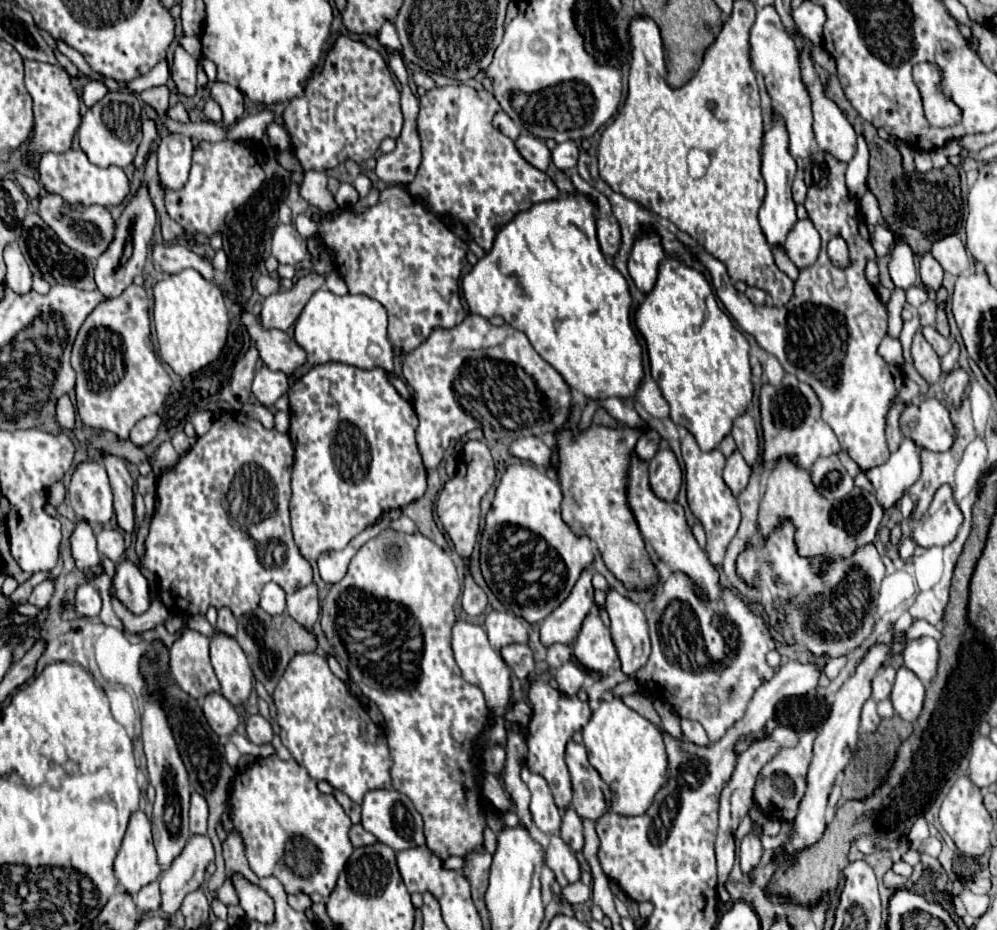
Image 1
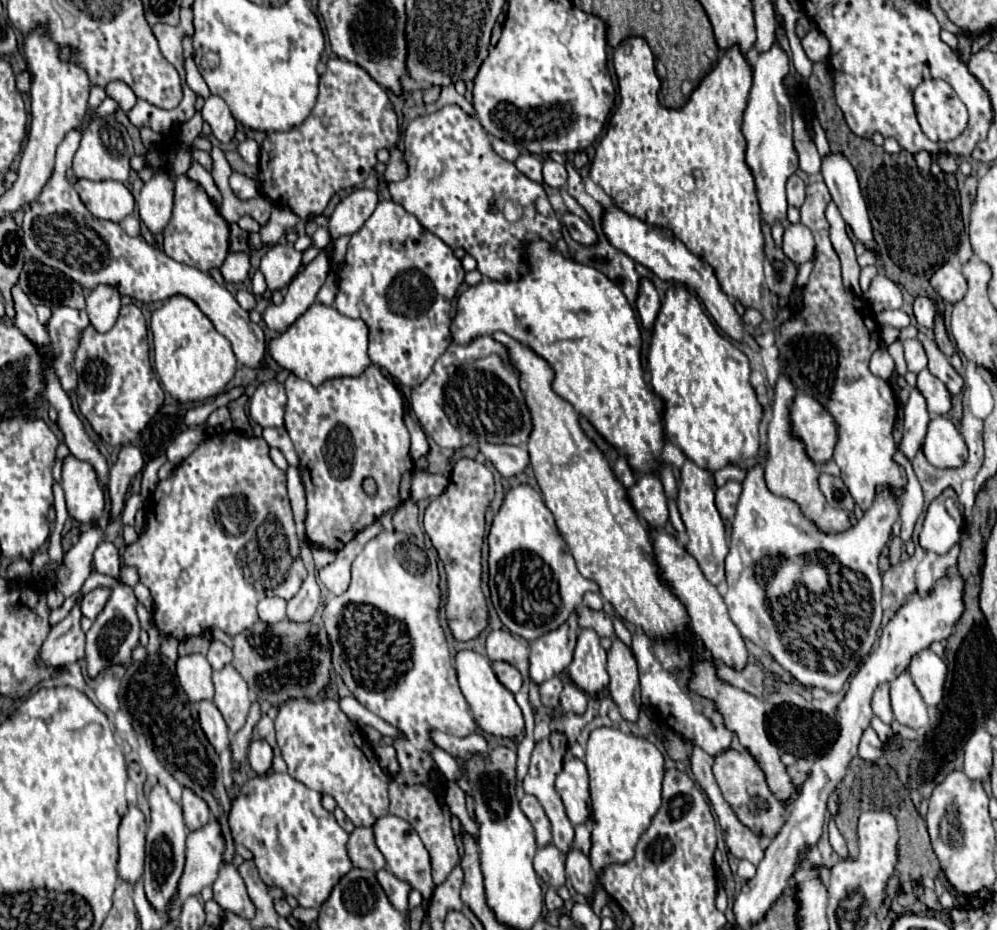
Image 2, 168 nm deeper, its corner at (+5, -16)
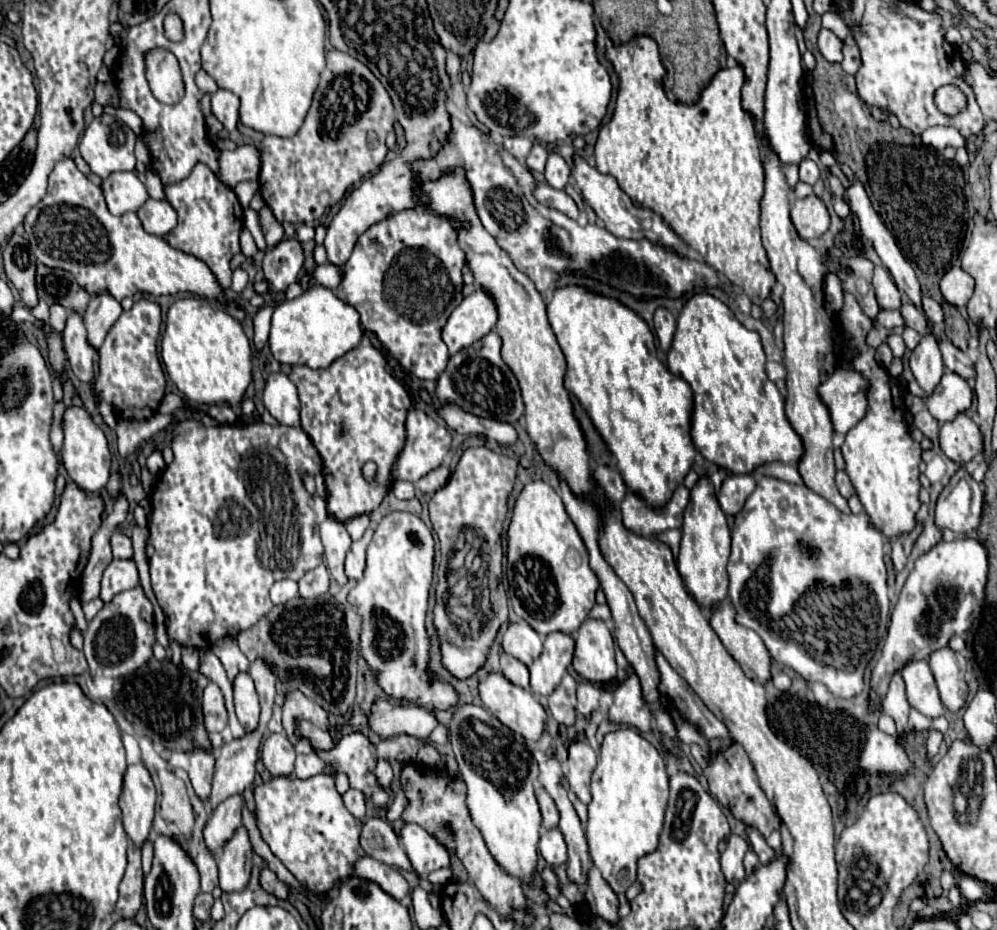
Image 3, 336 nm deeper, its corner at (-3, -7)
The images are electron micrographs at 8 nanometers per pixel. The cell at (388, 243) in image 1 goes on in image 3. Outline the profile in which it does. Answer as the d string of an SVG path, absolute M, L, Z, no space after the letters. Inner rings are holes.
M410 207L398 211L380 223L372 225L356 241L352 257L344 265L344 277L336 295L350 303L360 315L366 331L372 331L380 341L380 347L392 355L410 375L422 381L434 381L446 369L448 347L442 341L442 327L462 301L462 267L466 255L458 243L456 231L448 221L428 213L424 207Z

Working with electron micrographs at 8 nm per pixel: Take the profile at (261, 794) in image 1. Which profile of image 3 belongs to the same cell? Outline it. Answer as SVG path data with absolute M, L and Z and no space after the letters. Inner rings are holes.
M318 773L310 779L298 779L294 775L272 777L254 787L254 801L254 817L262 839L284 867L310 891L320 895L336 891L342 881L352 875L352 865L364 857L358 843L362 821L344 807L332 775Z

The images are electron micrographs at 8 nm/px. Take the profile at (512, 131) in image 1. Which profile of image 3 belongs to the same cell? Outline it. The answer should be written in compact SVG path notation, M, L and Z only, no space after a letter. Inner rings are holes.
M520 135L504 137L504 149L508 153L512 153L518 161L524 161L526 155L530 153L530 149L532 149L532 139L526 139L526 137L520 137Z

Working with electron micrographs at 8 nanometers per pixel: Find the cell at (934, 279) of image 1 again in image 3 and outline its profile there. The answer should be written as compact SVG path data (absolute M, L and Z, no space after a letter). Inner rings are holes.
M922 297L922 307L924 307L926 317L928 317L936 327L940 327L940 325L942 325L942 319L944 319L940 303L936 303L936 301L930 299L930 297Z

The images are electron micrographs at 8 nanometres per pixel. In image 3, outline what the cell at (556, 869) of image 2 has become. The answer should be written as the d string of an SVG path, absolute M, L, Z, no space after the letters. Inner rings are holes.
M554 827L550 831L542 831L538 849L540 849L540 855L544 857L544 861L550 867L558 867L558 865L564 865L568 861L566 843L564 843L562 831L558 827Z

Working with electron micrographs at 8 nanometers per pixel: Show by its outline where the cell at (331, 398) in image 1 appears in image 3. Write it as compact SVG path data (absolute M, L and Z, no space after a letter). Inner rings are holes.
M364 339L354 351L348 351L342 359L336 359L328 369L312 371L306 365L294 365L288 375L300 397L300 425L322 457L328 515L340 523L346 523L358 515L370 515L382 503L392 487L392 469L406 443L406 415L412 405L412 397L404 383L388 373L386 367L386 357L376 351L368 339ZM366 461L374 461L378 465L378 487L370 487L362 477L362 465Z

